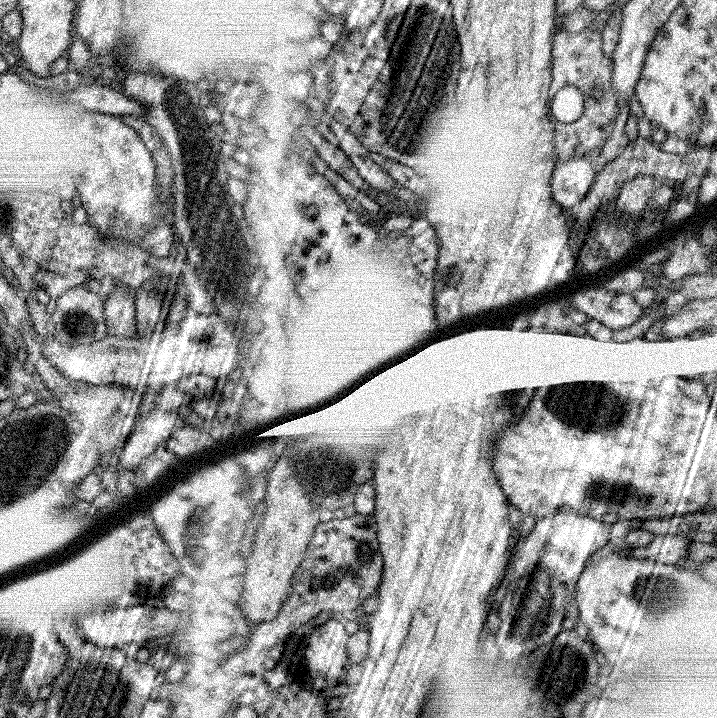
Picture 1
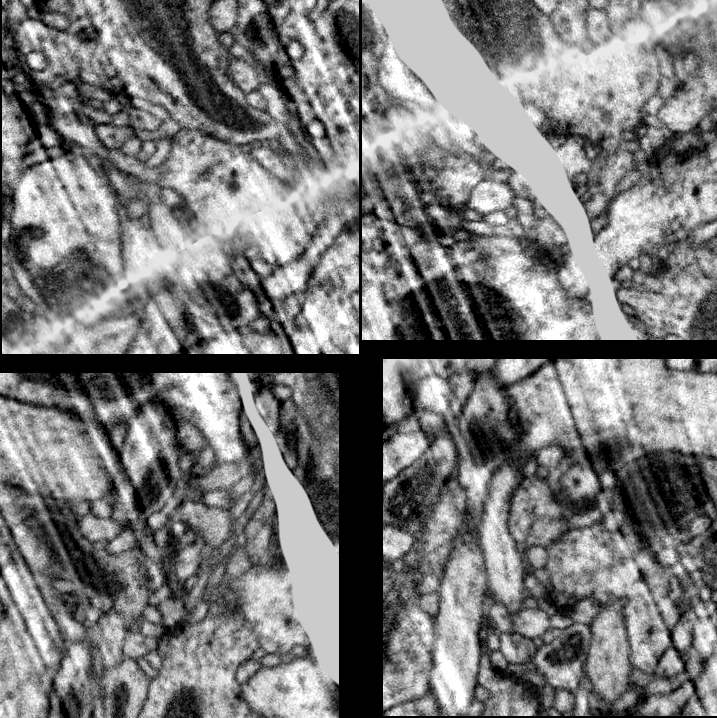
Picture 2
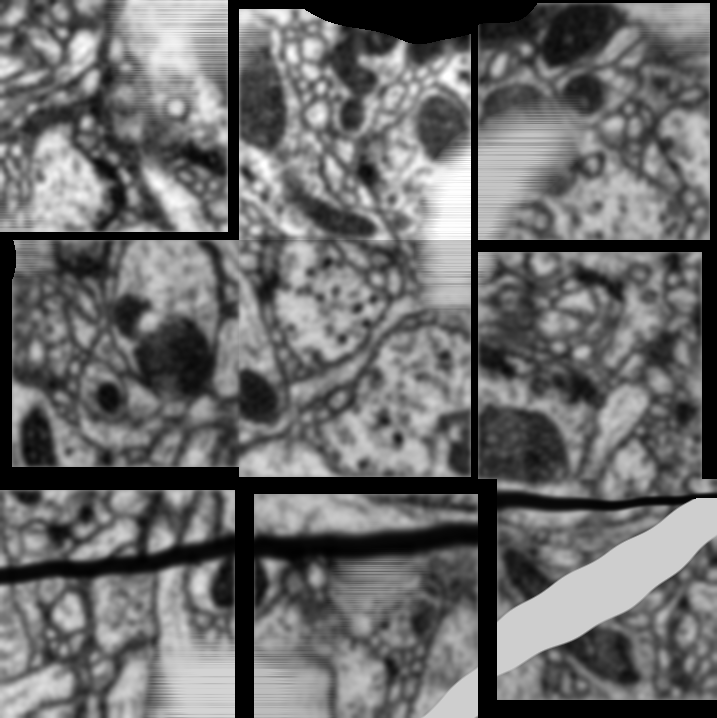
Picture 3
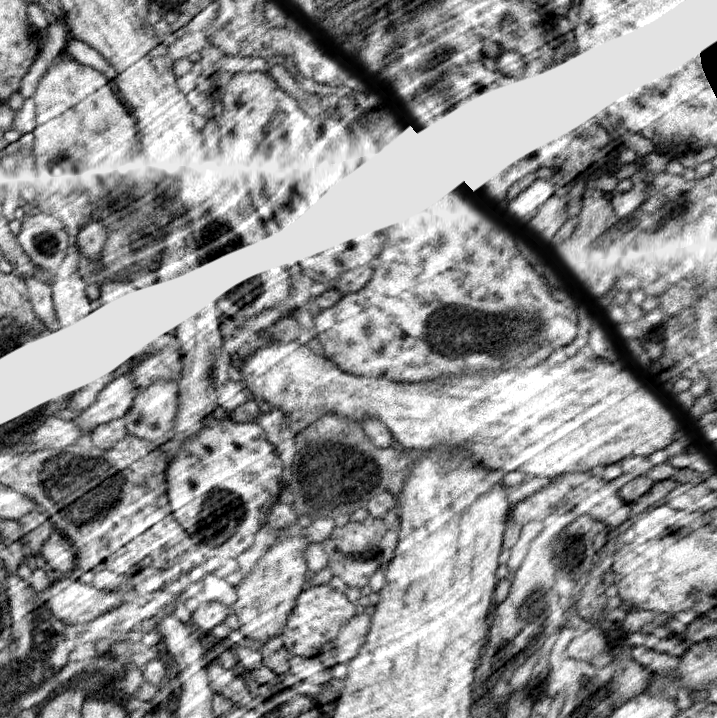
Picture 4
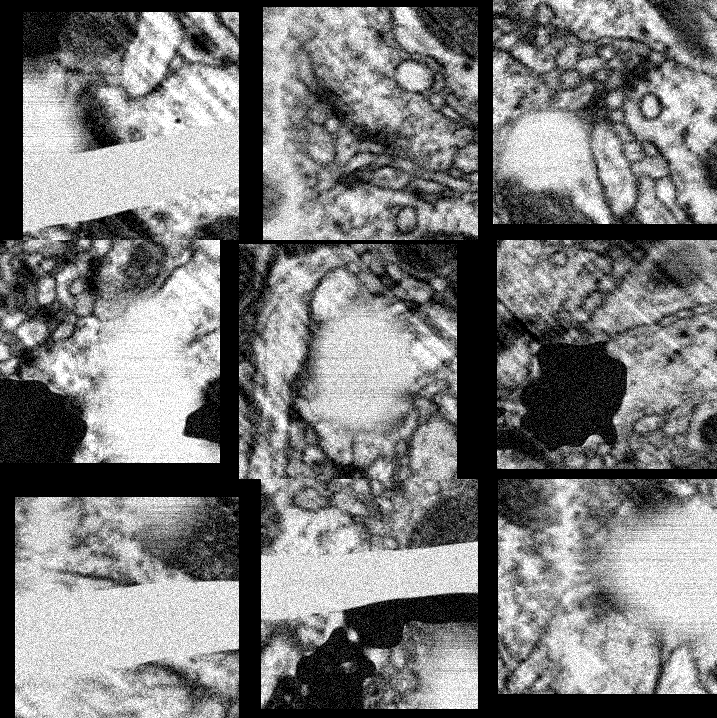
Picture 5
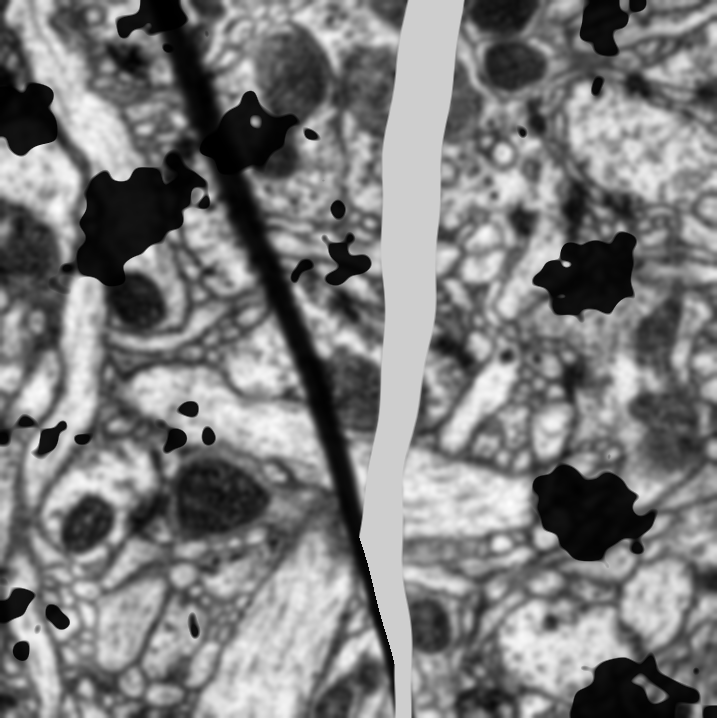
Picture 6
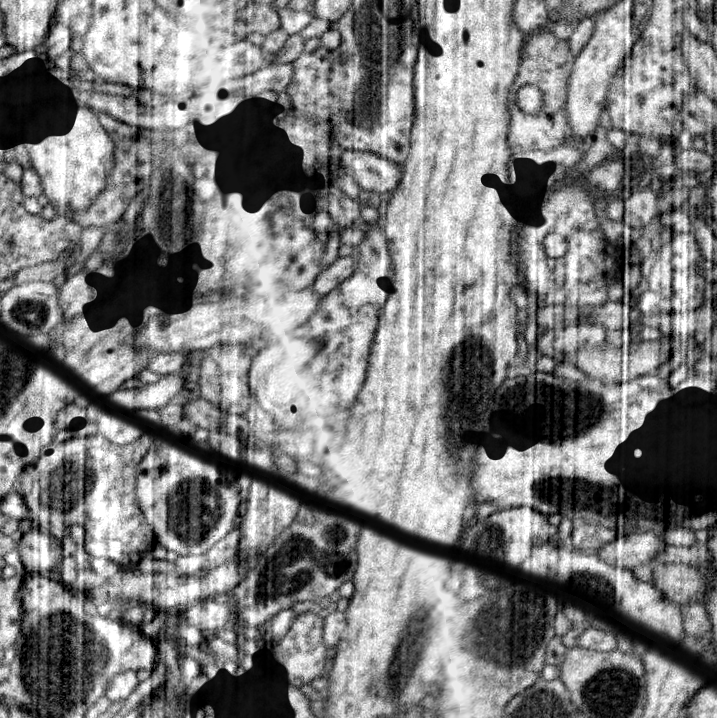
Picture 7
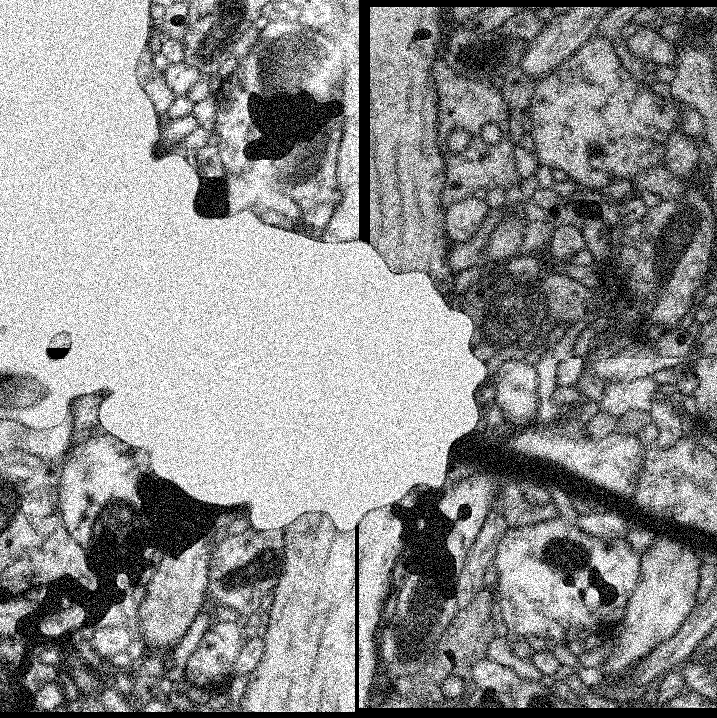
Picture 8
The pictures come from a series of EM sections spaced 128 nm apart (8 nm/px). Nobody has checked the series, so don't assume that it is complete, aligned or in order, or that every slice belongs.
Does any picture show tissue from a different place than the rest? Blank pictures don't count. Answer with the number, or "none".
none

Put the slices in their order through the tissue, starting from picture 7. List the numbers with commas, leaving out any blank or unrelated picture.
7, 1, 8, 4, 6, 3, 2, 5

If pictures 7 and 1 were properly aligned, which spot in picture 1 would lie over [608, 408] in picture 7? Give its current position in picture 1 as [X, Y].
[651, 402]

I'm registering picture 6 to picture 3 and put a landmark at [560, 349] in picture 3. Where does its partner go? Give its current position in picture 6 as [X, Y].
[454, 295]

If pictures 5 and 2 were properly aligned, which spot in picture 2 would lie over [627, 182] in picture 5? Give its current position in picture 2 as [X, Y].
[151, 238]

